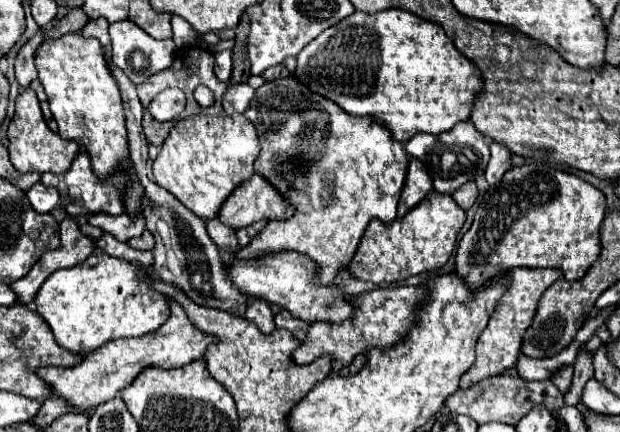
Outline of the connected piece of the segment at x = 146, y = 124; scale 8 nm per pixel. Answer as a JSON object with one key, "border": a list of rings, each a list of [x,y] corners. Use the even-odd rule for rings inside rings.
{"border":[[[145,108],[143,110],[143,132],[145,132],[145,138],[147,138],[147,144],[153,144],[153,146],[161,146],[163,140],[167,138],[167,132],[173,128],[175,120],[171,122],[157,122],[149,110]]]}

